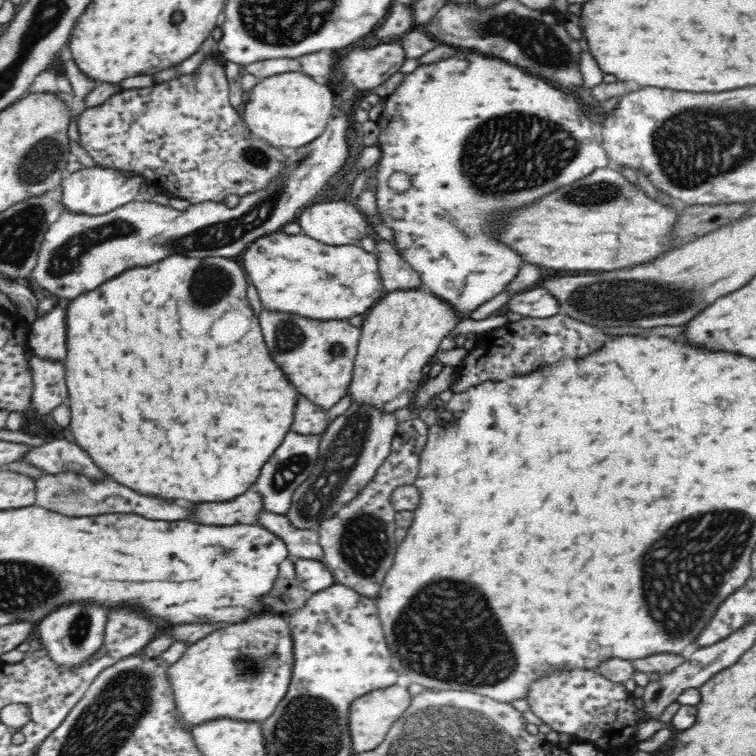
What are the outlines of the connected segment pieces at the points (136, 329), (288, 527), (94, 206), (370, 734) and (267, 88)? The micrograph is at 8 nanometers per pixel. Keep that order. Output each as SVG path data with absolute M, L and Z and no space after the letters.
M173 254L150 266L134 266L124 274L103 282L96 290L79 294L66 304L65 382L70 394L72 436L90 459L113 480L148 496L174 498L185 502L222 502L236 498L256 482L260 469L282 444L286 432L292 426L296 400L300 394L288 382L288 376L272 362L260 332L258 318L248 301L248 280L245 268L233 258L206 256L195 258Z
M264 508L258 512L256 522L279 536L289 547L292 558L312 558L322 561L323 548L319 543L317 531L296 528L287 515L276 514Z
M110 167L82 168L61 182L62 207L66 211L88 216L108 214L111 210L140 199L138 192L144 181L138 174L130 179L125 178L118 169Z
M389 686L386 690L376 690L366 696L360 696L350 702L350 712L348 712L348 731L350 731L350 744L352 752L361 753L374 750L388 734L390 727L410 706L410 694L408 689L402 686Z
M302 71L284 72L256 83L249 92L242 117L256 138L287 151L315 141L330 122L336 102L332 85L322 86Z

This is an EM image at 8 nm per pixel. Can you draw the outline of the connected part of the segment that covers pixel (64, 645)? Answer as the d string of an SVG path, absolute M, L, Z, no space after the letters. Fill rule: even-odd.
M87 601L67 602L63 606L52 610L47 614L36 626L39 640L41 644L48 649L50 656L54 662L60 666L78 666L85 662L94 652L102 646L104 640L104 630L106 626L106 610L105 606L100 603L90 603Z

